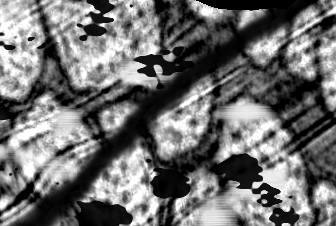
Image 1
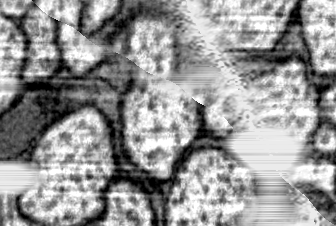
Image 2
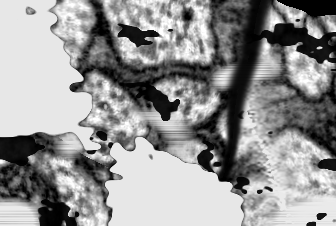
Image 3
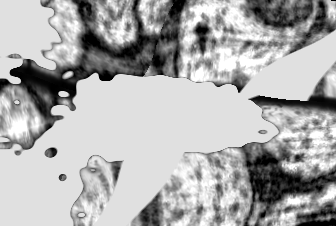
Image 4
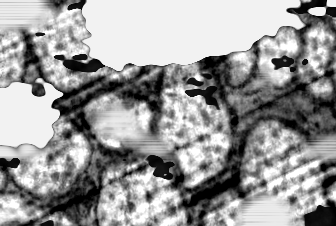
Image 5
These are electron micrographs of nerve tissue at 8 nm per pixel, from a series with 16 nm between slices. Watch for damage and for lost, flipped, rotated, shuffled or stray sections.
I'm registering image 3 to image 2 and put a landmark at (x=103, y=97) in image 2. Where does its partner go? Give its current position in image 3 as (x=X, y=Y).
(x=278, y=116)

